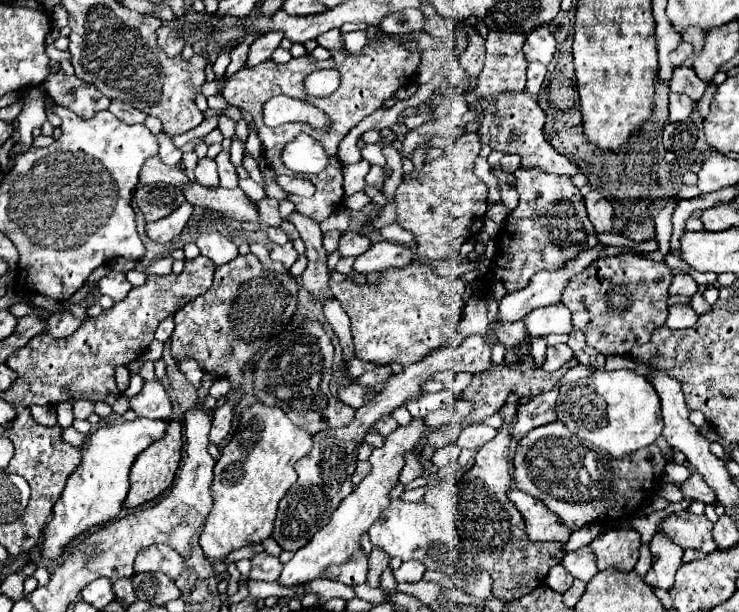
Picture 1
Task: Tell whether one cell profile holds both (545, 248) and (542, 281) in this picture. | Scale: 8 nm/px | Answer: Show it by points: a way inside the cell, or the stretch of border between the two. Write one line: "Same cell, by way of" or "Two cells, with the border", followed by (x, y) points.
Two cells, with the border (498, 301), (505, 294), (526, 288), (531, 278), (537, 272), (560, 270), (571, 260), (577, 259), (578, 255), (595, 249), (600, 244)

